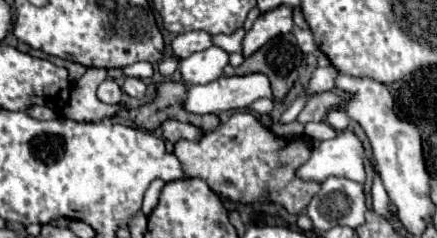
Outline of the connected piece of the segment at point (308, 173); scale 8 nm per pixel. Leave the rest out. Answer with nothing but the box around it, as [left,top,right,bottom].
[296,129,364,183]

